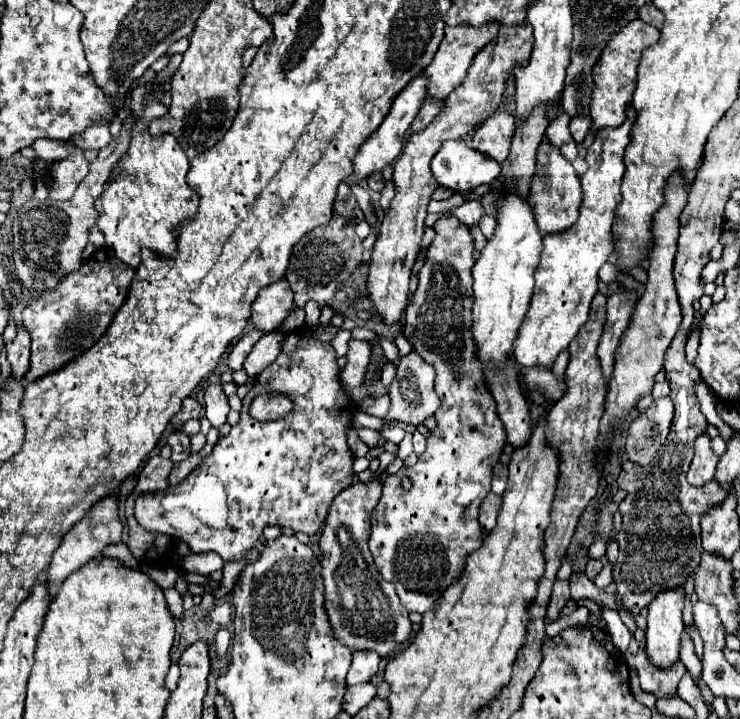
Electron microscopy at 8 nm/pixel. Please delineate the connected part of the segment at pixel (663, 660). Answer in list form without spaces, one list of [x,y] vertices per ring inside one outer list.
[[[683,588],[677,590],[667,590],[661,592],[655,602],[649,606],[647,614],[647,656],[657,668],[671,668],[675,662],[679,662],[679,648],[681,648],[681,632],[683,632],[683,620],[681,620],[681,610],[683,610]]]

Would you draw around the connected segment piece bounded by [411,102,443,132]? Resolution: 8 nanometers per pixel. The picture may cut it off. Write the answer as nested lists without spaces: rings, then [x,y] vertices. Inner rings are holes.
[[[423,102],[417,118],[415,118],[413,124],[411,124],[413,132],[419,132],[419,130],[423,130],[429,122],[433,122],[435,114],[439,114],[439,108],[443,108],[443,102]]]

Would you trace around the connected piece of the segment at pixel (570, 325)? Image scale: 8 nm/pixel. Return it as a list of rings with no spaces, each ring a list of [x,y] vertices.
[[[629,106],[627,120],[621,126],[603,128],[597,132],[597,138],[587,148],[585,156],[589,170],[581,176],[583,204],[579,220],[563,232],[543,236],[543,254],[539,266],[535,268],[535,290],[525,320],[519,326],[519,334],[513,342],[513,358],[525,368],[551,368],[555,358],[567,350],[569,342],[589,318],[589,306],[597,294],[597,272],[613,252],[611,224],[615,208],[621,202],[619,186],[625,172],[623,150],[629,144],[633,120],[635,110]]]

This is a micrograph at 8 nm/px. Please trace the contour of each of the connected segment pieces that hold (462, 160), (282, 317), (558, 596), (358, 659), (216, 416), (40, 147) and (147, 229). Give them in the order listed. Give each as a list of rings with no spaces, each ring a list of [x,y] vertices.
[[[447,140],[431,160],[437,182],[455,192],[467,192],[479,184],[493,182],[501,174],[501,164],[487,154],[479,154],[463,140]]]
[[[283,278],[259,292],[251,306],[251,322],[257,330],[275,332],[289,318],[293,308],[293,292]]]
[[[555,582],[553,586],[553,594],[551,594],[551,600],[549,600],[549,608],[547,608],[547,622],[555,622],[559,620],[559,614],[563,610],[563,606],[567,604],[569,600],[569,582]]]
[[[373,650],[353,652],[353,664],[347,674],[347,684],[357,686],[363,682],[369,682],[371,676],[375,676],[379,670],[379,662],[381,662],[381,658]]]
[[[207,386],[205,388],[205,416],[209,418],[211,426],[219,428],[221,424],[227,422],[227,414],[229,414],[229,404],[227,404],[227,396],[223,394],[221,386]]]
[[[39,138],[39,142],[35,142],[35,146],[31,146],[37,154],[37,158],[41,158],[43,162],[55,162],[65,158],[65,148],[63,142],[55,142],[55,140],[45,140]]]
[[[151,84],[139,86],[131,92],[131,108],[141,108],[137,112],[139,120],[131,128],[131,144],[127,154],[115,164],[111,182],[97,198],[95,208],[99,212],[99,230],[105,234],[107,246],[111,246],[117,258],[131,268],[141,264],[141,258],[149,252],[161,258],[171,258],[177,254],[177,234],[173,234],[183,222],[191,220],[199,206],[199,196],[187,186],[189,160],[181,146],[171,134],[151,138],[149,122],[167,114],[167,108],[153,100],[143,106],[143,96]]]

